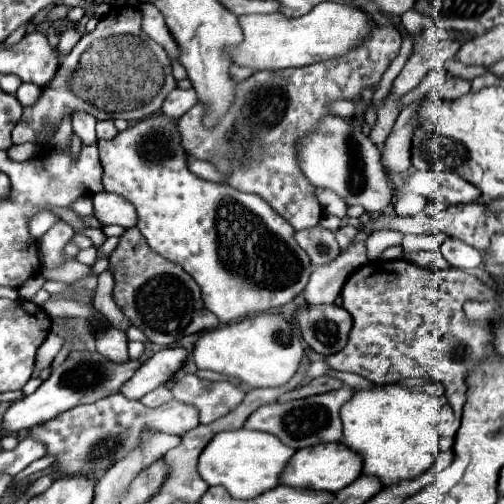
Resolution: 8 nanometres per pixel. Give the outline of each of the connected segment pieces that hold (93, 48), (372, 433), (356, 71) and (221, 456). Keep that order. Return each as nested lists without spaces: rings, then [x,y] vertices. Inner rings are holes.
[[[111,7],[111,11],[99,19],[95,31],[85,33],[73,51],[63,57],[57,75],[47,87],[43,87],[39,101],[33,107],[23,109],[23,117],[13,129],[13,143],[37,143],[37,137],[45,123],[51,123],[53,131],[65,117],[71,117],[77,111],[89,113],[99,121],[139,121],[155,115],[161,109],[163,99],[177,87],[177,81],[171,73],[169,55],[159,43],[143,33],[141,21],[143,13],[139,7]]]
[[[401,383],[391,385],[373,385],[371,389],[353,389],[353,397],[341,407],[343,421],[343,443],[353,451],[363,455],[363,473],[377,475],[383,485],[393,485],[401,479],[413,479],[427,471],[437,453],[437,415],[441,411],[439,397],[419,391],[417,387],[407,387]]]
[[[373,23],[369,37],[359,47],[353,47],[351,51],[347,51],[347,55],[341,55],[341,57],[335,57],[323,63],[307,65],[307,67],[293,67],[293,69],[281,69],[281,71],[257,71],[251,77],[237,83],[235,99],[229,111],[225,113],[225,117],[221,117],[215,127],[203,125],[203,115],[205,115],[203,103],[197,103],[195,107],[191,107],[191,111],[187,111],[179,119],[177,127],[181,133],[183,149],[195,159],[205,159],[213,163],[215,169],[225,175],[225,183],[229,187],[263,197],[281,217],[285,217],[295,227],[295,231],[315,227],[319,225],[323,217],[323,209],[313,195],[315,187],[307,183],[307,179],[299,171],[299,165],[295,161],[297,159],[295,141],[307,135],[321,117],[329,115],[327,103],[335,99],[355,99],[361,95],[365,87],[379,85],[381,75],[385,73],[389,63],[399,55],[399,47],[401,47],[401,35],[393,25]]]
[[[245,427],[237,431],[223,431],[217,433],[203,449],[199,457],[199,475],[209,485],[223,485],[235,499],[253,499],[281,483],[279,477],[293,453],[293,447],[287,447],[279,437],[271,433],[249,431]]]

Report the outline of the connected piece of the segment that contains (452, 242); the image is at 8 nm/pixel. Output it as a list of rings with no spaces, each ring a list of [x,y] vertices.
[[[449,239],[441,245],[443,257],[451,267],[463,269],[463,271],[471,271],[475,267],[481,265],[481,251],[459,241],[459,239]]]

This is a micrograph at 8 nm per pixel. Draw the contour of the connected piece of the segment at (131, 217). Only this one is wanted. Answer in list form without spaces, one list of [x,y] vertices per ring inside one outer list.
[[[101,191],[99,195],[93,195],[93,215],[95,219],[107,227],[107,225],[121,225],[121,227],[135,227],[135,207],[119,197],[119,195],[111,195]]]

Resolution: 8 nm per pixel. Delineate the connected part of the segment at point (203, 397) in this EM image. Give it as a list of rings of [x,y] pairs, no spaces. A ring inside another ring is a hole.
[[[181,375],[171,387],[173,399],[193,405],[199,411],[199,423],[211,423],[233,411],[245,393],[231,383],[211,383],[197,375]]]

